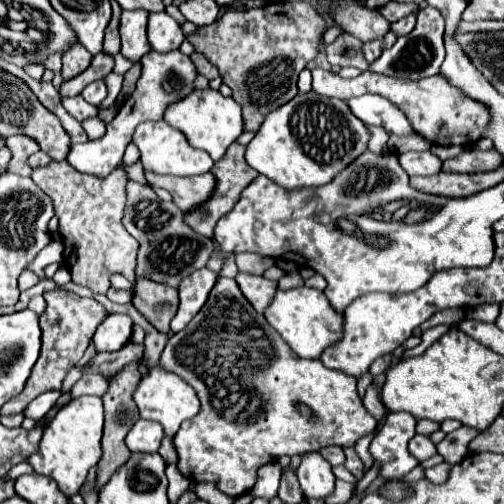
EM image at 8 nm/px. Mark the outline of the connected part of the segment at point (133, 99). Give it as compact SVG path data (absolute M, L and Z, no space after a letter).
M172 50L168 54L160 54L160 52L148 52L142 58L142 76L136 82L136 90L132 92L132 96L124 102L124 106L120 108L120 112L116 114L116 118L106 126L106 134L98 140L88 140L84 144L72 144L70 146L70 154L68 154L68 162L86 174L94 174L94 176L106 176L112 172L112 168L116 168L122 162L124 150L132 140L132 132L140 122L146 120L162 120L164 112L170 104L186 98L188 94L192 94L194 88L194 80L198 76L198 70L194 66L194 62L182 54L180 50Z

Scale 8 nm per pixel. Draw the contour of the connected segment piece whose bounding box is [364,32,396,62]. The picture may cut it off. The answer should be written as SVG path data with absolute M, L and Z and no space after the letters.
M390 32L390 34L386 34L386 36L380 38L380 40L374 40L374 42L364 44L364 56L366 56L366 60L368 60L368 62L378 60L380 54L382 54L386 48L392 48L394 42L396 42L396 36Z

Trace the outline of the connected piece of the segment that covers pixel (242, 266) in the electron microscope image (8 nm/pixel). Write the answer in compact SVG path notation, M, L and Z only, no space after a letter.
M238 254L236 256L236 264L240 272L248 272L248 274L262 274L266 268L270 268L274 264L274 260L258 256L258 254Z

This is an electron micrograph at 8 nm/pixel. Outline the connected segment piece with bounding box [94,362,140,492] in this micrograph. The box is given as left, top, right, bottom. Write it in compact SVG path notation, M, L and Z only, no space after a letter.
M132 362L132 366L126 366L122 368L116 378L110 382L110 388L108 392L102 396L102 402L104 402L104 416L106 416L106 424L104 424L104 438L102 438L102 450L104 450L104 456L102 460L98 462L98 470L96 470L96 492L100 492L100 488L104 486L104 482L110 480L110 476L130 458L130 450L128 446L124 444L124 438L128 434L128 430L136 424L136 420L140 418L138 416L138 406L134 402L134 396L132 392L138 388L138 382L140 382L140 374L136 374L136 362Z

